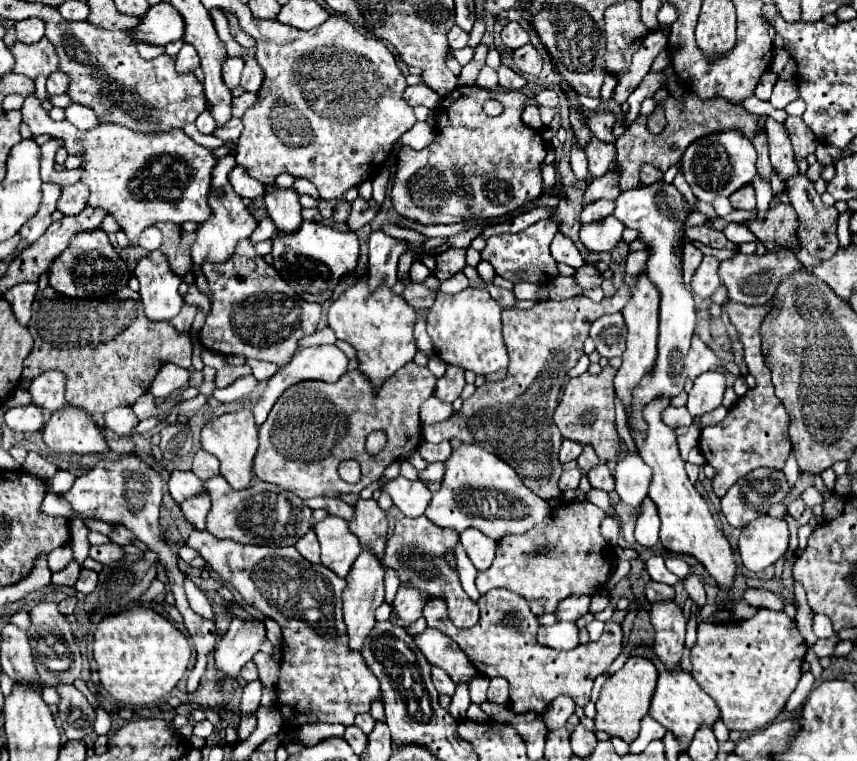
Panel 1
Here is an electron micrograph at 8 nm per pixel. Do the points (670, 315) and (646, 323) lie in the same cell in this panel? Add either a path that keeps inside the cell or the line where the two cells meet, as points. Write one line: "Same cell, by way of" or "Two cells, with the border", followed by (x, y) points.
Two cells, with the border (631, 401), (633, 390), (651, 371), (657, 359), (661, 295), (658, 288), (654, 287), (649, 277), (644, 273)

